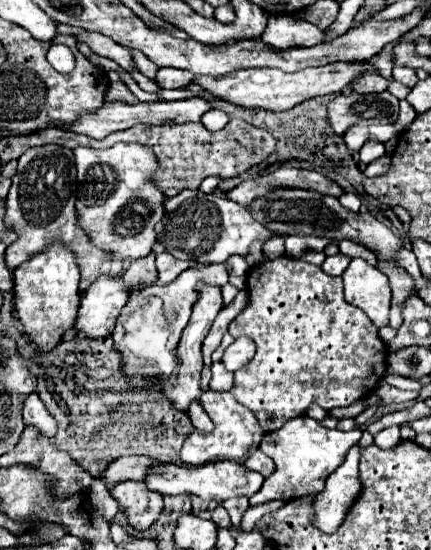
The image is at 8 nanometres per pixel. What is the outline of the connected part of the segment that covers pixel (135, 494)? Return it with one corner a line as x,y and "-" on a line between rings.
118,482
118,486
114,486
110,494
124,508
128,524
136,530
146,530
152,522
158,520
158,514
162,510
162,496
148,490
144,482

